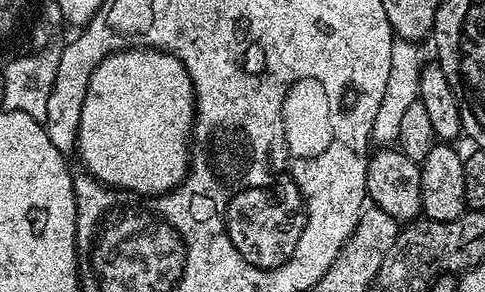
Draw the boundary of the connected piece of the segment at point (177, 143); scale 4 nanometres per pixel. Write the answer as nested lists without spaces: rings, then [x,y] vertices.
[[[124,49],[104,58],[88,83],[76,154],[89,176],[115,191],[166,195],[188,176],[195,120],[194,83],[182,62],[160,49]]]

